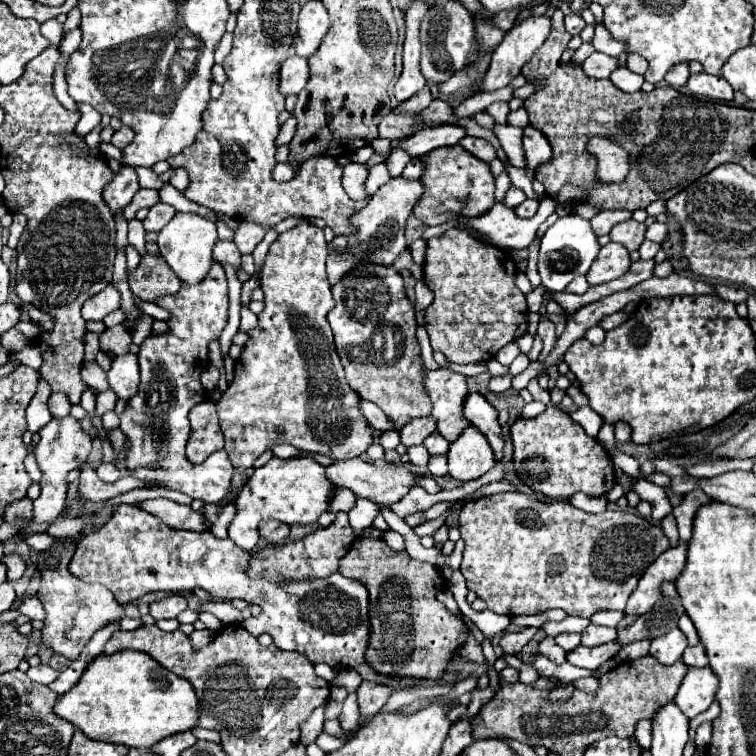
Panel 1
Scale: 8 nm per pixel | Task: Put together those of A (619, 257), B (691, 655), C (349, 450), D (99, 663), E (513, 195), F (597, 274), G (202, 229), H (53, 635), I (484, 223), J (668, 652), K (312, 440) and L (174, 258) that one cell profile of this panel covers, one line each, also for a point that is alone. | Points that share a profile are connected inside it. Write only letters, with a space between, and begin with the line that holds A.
A F
B
C K
D
E
G L
H
I
J

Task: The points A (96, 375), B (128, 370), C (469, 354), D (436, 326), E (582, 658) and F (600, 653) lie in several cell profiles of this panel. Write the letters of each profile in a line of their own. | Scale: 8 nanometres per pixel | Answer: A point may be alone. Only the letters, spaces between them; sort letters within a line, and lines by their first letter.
A
B
C D
E F

